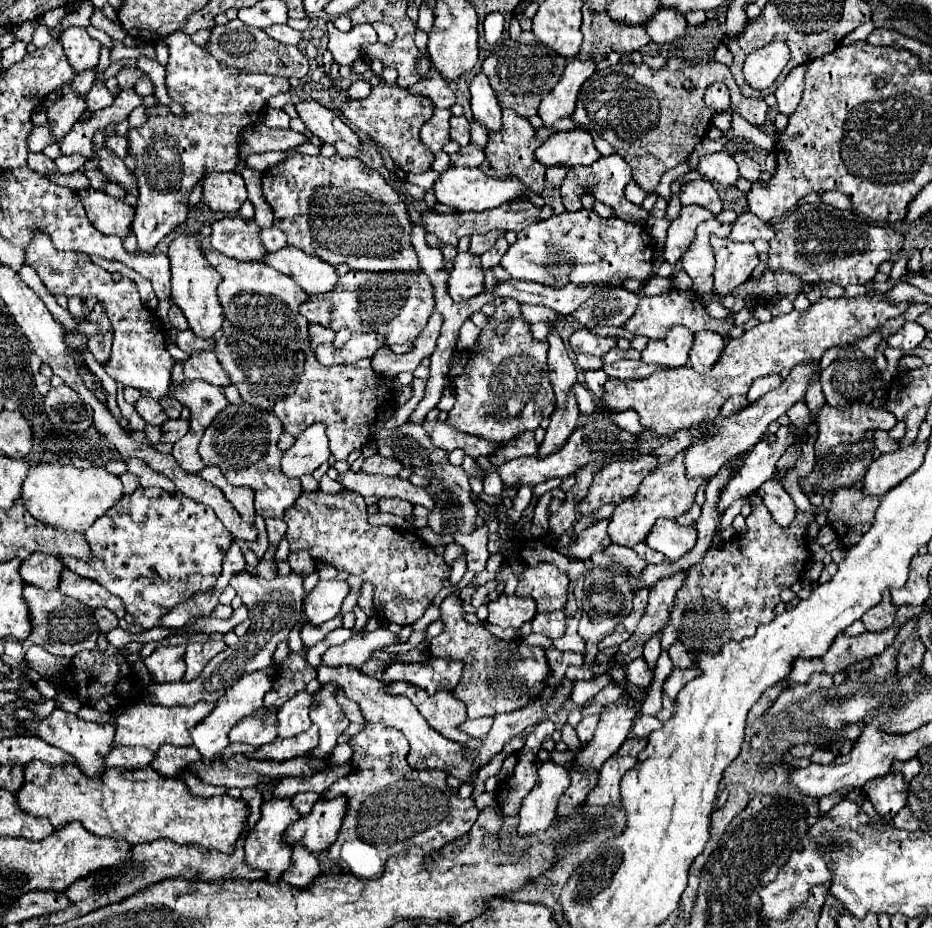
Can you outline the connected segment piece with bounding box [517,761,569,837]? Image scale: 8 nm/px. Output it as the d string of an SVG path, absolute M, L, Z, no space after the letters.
M545 761L539 767L539 781L523 799L519 811L519 835L533 835L537 831L545 831L555 821L555 809L559 797L569 787L569 771L565 767L557 767L551 761Z

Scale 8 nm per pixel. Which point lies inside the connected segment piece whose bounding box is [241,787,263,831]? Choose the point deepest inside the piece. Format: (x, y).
(251, 796)

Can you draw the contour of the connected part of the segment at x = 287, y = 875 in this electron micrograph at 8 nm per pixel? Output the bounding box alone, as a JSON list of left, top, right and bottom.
[283,845,319,887]

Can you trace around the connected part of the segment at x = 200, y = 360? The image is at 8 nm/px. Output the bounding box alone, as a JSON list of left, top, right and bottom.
[183,351,231,385]

